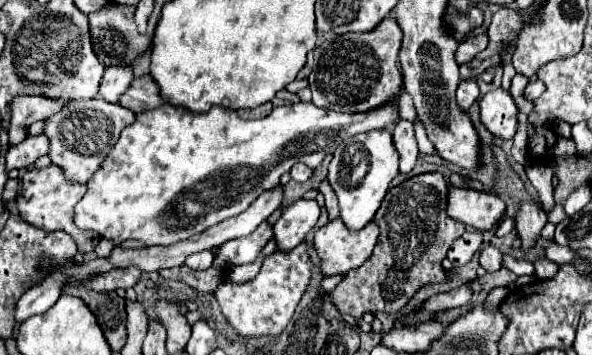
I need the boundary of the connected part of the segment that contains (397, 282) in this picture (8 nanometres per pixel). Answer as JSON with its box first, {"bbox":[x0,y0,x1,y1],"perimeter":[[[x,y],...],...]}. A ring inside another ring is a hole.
{"bbox":[330,172,464,318],"perimeter":[[[440,172],[418,174],[404,180],[400,186],[390,188],[382,200],[382,206],[378,208],[374,216],[374,222],[378,222],[380,226],[380,236],[378,236],[378,244],[372,256],[360,268],[350,270],[344,276],[344,280],[330,292],[338,310],[354,318],[360,318],[364,312],[370,312],[370,314],[400,312],[420,286],[442,282],[444,280],[442,260],[446,258],[446,252],[452,246],[452,242],[464,234],[464,224],[450,218],[446,214],[446,206],[448,206],[448,184]]]}

